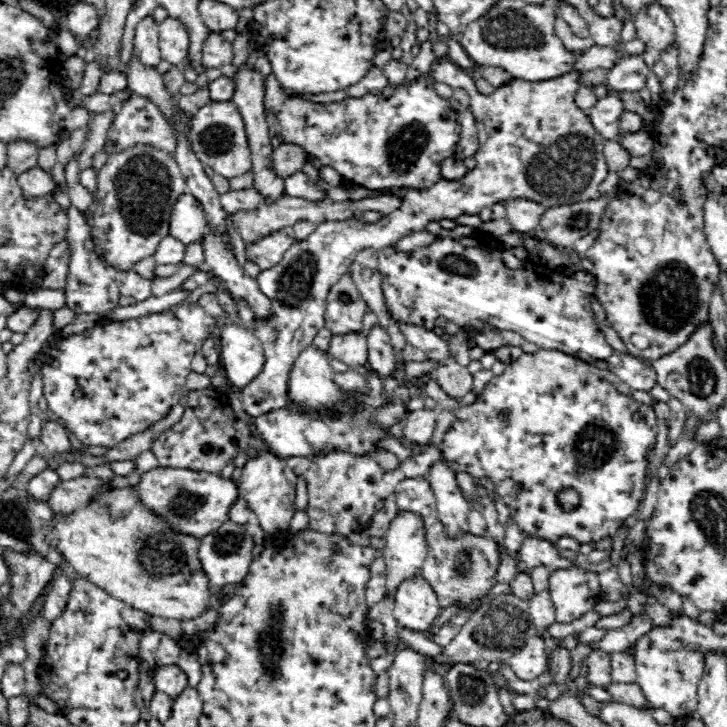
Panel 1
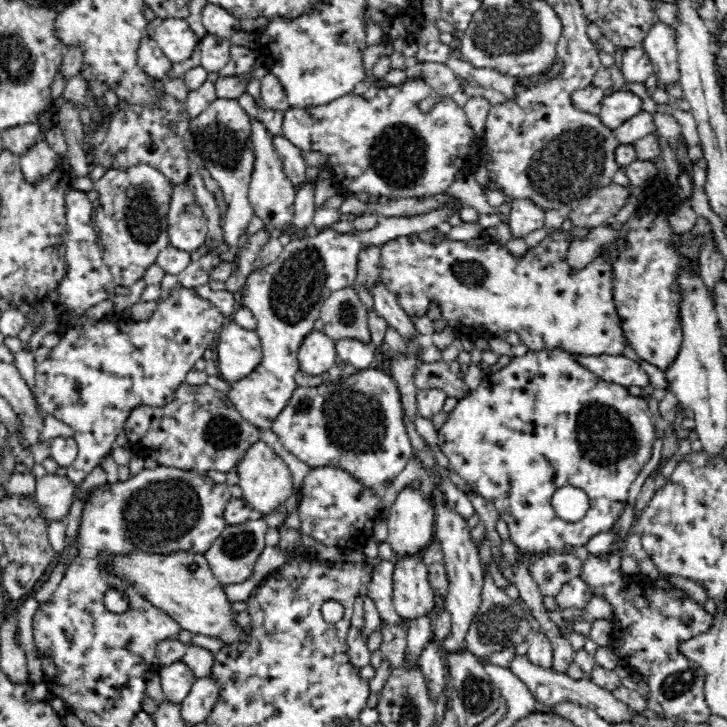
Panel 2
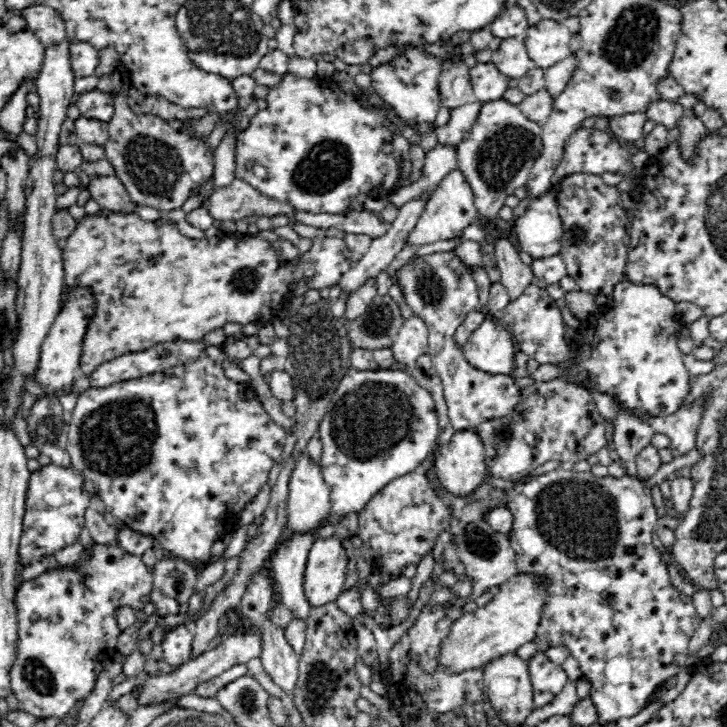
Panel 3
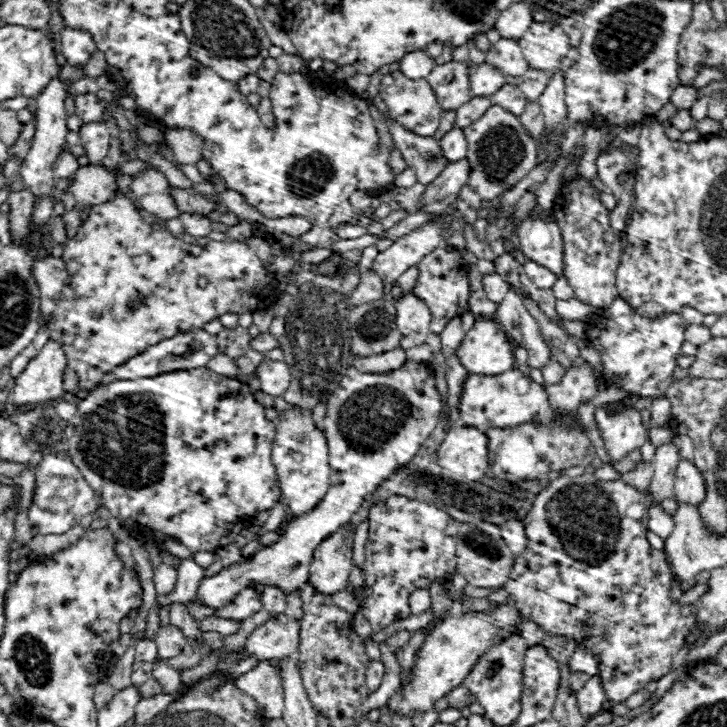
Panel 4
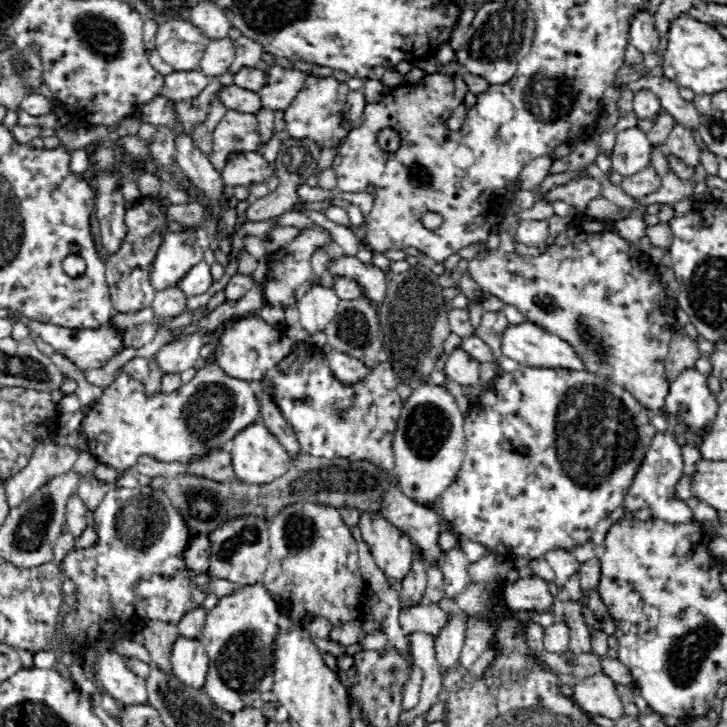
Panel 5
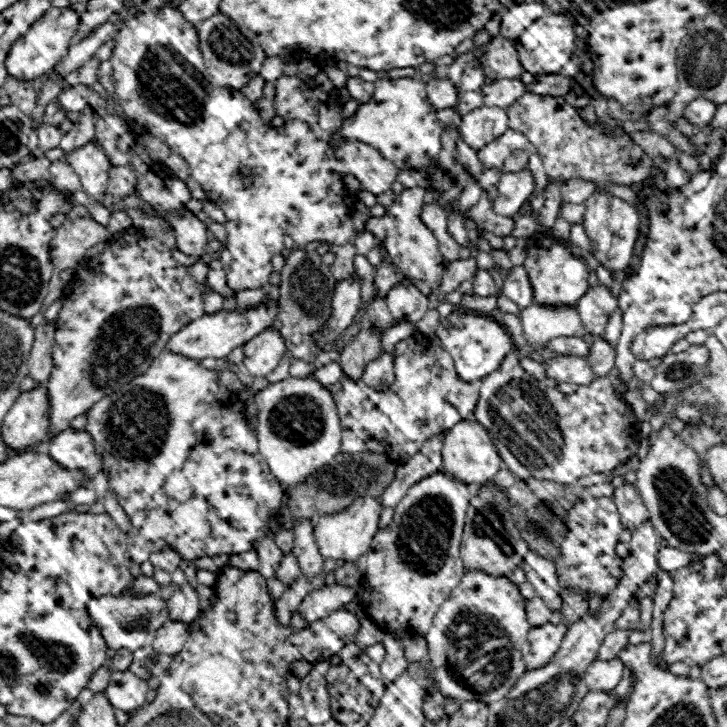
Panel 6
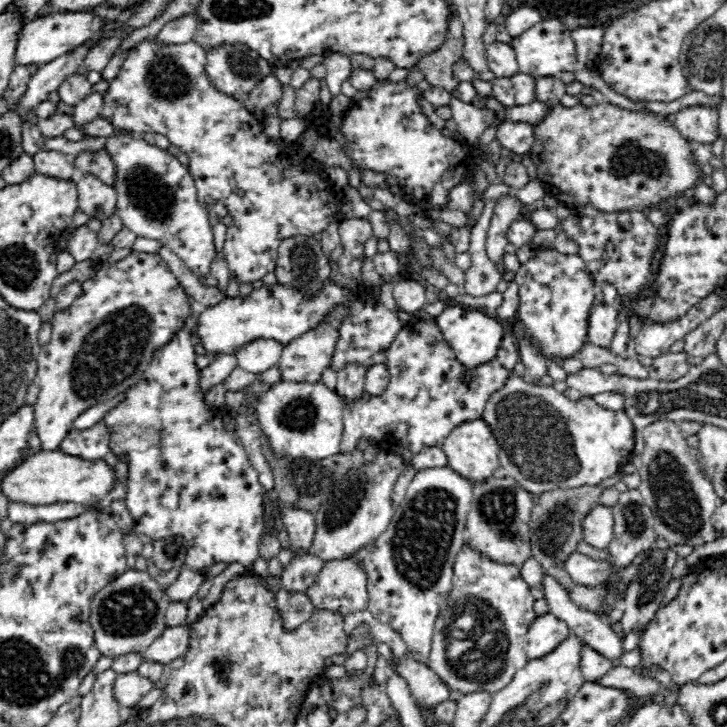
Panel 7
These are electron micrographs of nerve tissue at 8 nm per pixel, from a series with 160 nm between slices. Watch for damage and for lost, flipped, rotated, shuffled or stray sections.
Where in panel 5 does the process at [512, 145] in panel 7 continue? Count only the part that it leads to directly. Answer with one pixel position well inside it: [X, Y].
[250, 168]

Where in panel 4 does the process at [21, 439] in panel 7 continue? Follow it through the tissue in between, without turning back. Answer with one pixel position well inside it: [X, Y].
[42, 380]

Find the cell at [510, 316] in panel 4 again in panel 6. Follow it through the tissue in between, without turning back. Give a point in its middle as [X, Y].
[568, 369]

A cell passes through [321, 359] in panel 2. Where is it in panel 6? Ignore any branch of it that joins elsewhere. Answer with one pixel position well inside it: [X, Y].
[409, 304]

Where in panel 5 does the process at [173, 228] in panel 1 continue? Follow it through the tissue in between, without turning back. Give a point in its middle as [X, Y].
[179, 252]

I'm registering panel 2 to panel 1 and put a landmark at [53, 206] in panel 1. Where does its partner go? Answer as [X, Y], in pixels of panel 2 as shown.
[53, 206]

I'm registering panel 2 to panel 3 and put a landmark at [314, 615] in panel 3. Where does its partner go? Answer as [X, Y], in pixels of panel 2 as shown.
[412, 615]

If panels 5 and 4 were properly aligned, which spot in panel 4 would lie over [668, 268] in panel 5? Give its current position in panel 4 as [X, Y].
[58, 268]

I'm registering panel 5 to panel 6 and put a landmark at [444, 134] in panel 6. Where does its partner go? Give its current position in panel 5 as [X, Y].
[282, 134]

